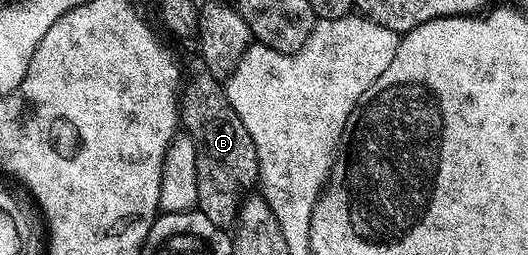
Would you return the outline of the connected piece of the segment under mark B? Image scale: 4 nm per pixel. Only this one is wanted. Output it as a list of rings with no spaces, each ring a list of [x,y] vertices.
[[[205,72],[187,85],[180,102],[180,122],[196,148],[196,209],[221,230],[229,231],[238,222],[238,212],[250,189],[259,185],[256,144],[248,136],[248,128],[240,124],[240,116],[226,99],[223,83]]]

